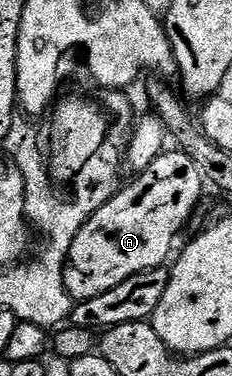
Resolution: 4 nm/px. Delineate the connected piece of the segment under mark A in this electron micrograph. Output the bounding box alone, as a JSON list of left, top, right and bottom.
[63,151,205,302]

